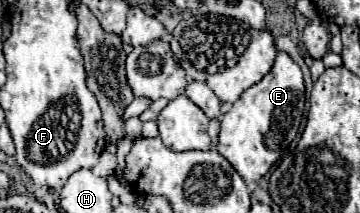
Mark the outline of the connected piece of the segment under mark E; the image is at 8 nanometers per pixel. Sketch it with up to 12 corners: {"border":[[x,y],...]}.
{"border":[[278,51],[222,115],[218,153],[258,181],[298,135],[302,71]]}

